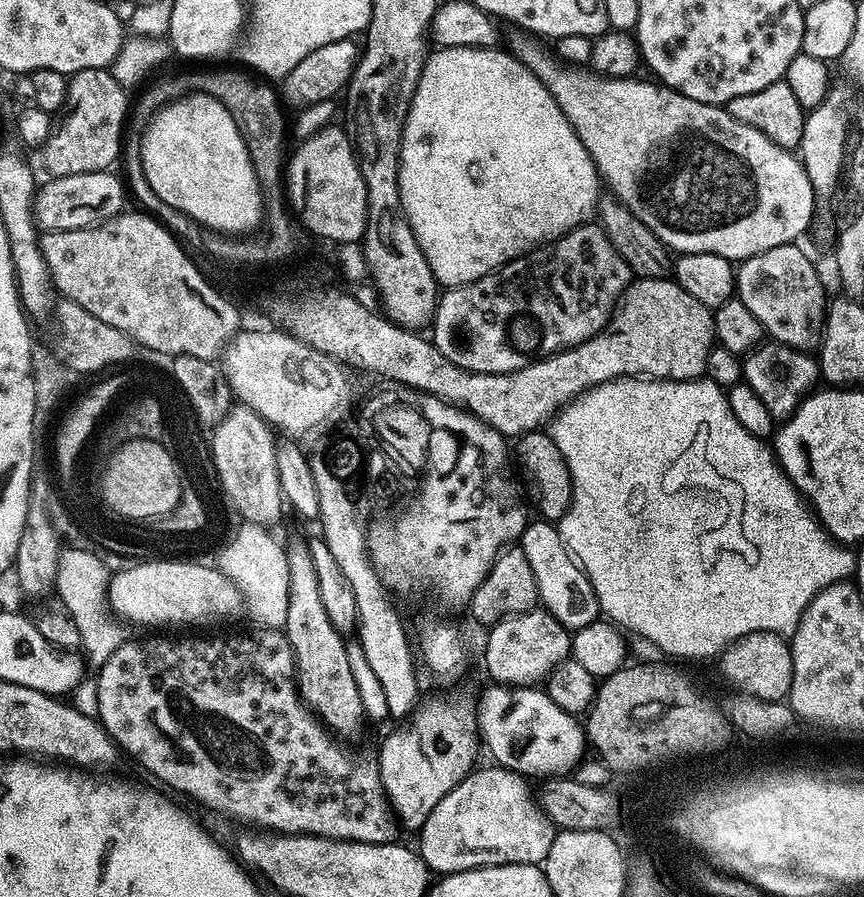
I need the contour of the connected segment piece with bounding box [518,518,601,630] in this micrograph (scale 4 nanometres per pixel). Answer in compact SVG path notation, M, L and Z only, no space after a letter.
M536 518L524 527L518 541L518 546L526 554L526 562L530 562L530 570L534 570L534 582L536 583L536 594L539 603L556 619L563 628L575 630L584 628L588 624L593 624L601 615L600 603L594 594L594 586L589 582L588 575L583 568L576 563L569 552L568 547L564 544L564 539L560 537L559 527L555 523L549 522L543 518Z

